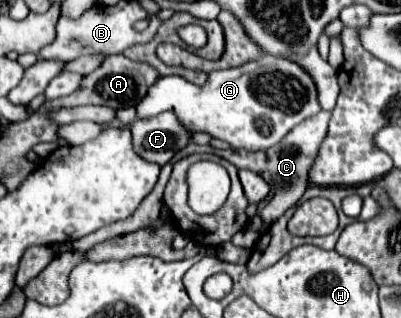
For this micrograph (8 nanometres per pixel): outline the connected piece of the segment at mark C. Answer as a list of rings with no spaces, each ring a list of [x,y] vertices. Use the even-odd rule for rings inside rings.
[[[319,112],[313,118],[307,118],[303,124],[295,126],[277,146],[271,146],[271,150],[259,150],[259,152],[249,152],[249,150],[215,150],[219,156],[227,158],[233,162],[237,168],[247,168],[265,178],[265,182],[273,188],[273,198],[267,202],[267,206],[261,210],[263,222],[275,222],[283,216],[285,210],[295,206],[303,192],[309,188],[309,172],[311,164],[317,158],[317,150],[323,144],[323,138],[327,136],[327,126],[331,120],[331,112]]]

